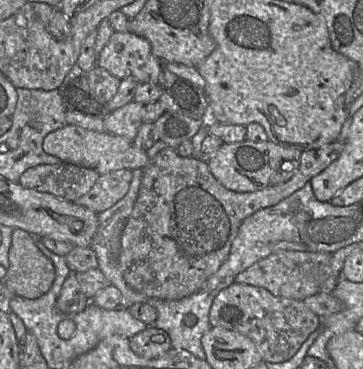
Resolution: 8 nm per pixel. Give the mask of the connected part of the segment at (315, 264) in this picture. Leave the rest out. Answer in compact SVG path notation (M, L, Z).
M278 250L257 261L239 273L236 283L258 286L267 289L275 296L304 300L320 292L332 293L340 280L340 274L331 268L333 253Z

